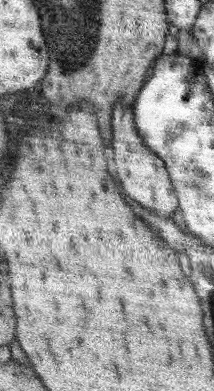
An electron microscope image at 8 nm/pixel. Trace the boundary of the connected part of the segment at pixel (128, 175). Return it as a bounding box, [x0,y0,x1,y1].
[112,103,179,219]

